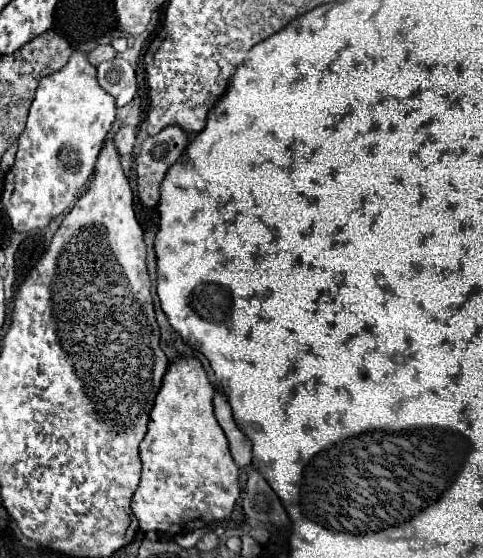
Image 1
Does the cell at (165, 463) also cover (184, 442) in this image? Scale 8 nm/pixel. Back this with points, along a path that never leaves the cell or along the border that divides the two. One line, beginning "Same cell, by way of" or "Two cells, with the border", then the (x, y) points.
Same cell, by way of (180, 447)

